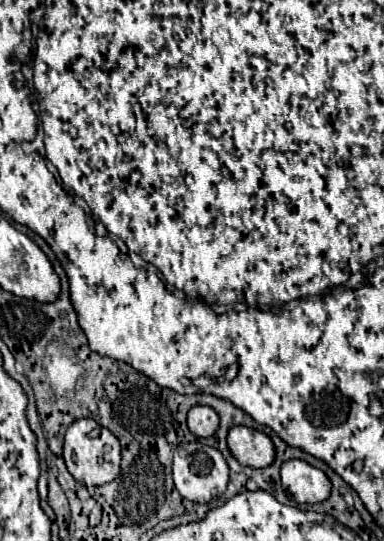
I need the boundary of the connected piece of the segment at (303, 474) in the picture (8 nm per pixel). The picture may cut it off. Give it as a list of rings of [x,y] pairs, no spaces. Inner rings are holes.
[[[287,460],[281,464],[281,482],[285,492],[299,504],[323,502],[331,494],[329,478],[303,460]]]

